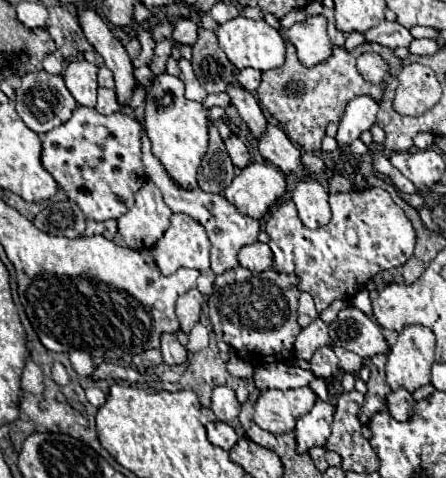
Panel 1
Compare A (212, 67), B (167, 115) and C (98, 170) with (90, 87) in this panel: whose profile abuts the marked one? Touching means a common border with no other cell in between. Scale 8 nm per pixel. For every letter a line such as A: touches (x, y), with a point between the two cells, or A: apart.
A: apart
B: apart
C: touches (86, 106)

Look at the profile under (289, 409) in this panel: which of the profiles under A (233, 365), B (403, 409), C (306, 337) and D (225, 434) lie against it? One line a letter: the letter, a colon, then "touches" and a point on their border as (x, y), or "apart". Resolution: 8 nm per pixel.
A: apart
B: apart
C: apart
D: apart

